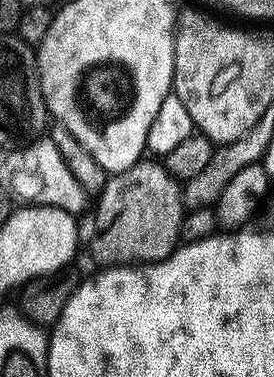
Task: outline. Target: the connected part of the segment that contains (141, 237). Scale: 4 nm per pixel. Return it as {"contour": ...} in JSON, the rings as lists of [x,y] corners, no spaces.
{"contour":[[[111,175],[99,196],[90,254],[100,266],[135,266],[164,260],[176,251],[183,223],[183,193],[172,176]]]}

